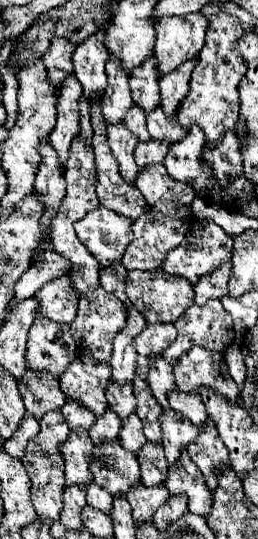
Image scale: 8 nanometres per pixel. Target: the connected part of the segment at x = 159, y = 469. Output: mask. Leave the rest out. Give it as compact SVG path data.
M146 443L138 453L138 463L140 463L144 487L164 487L168 475L168 463L162 445Z

